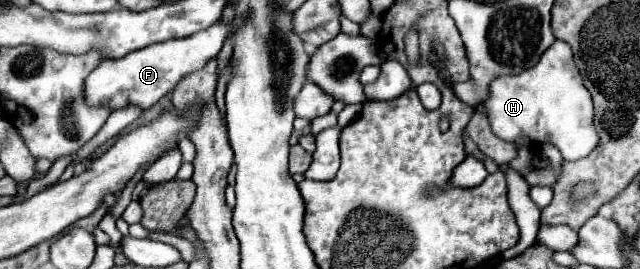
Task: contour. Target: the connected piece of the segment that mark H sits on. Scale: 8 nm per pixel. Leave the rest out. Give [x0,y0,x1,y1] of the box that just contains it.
[485,41,599,161]

